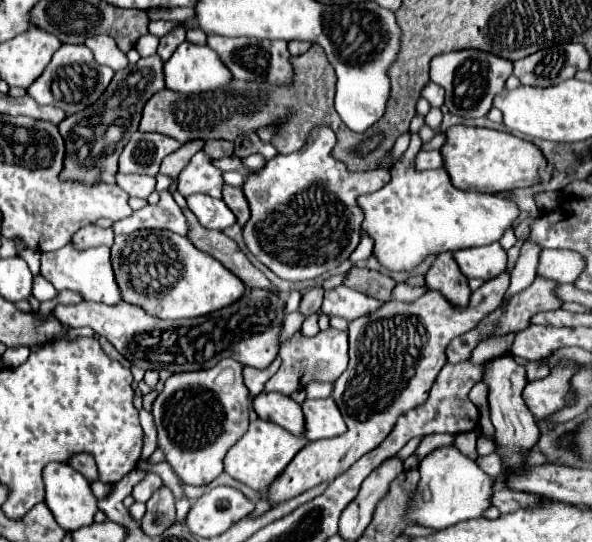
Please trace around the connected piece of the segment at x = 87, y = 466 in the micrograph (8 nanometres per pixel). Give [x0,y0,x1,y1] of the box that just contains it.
[69,455,99,483]

